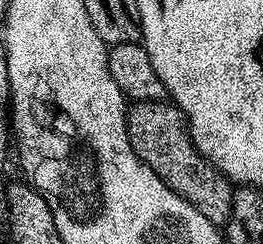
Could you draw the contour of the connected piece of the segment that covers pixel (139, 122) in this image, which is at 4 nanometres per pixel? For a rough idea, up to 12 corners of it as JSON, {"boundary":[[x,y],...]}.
{"boundary":[[165,100],[126,110],[132,151],[204,219],[225,226],[235,186],[198,154]]}

